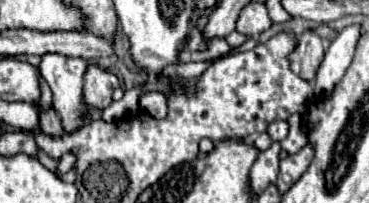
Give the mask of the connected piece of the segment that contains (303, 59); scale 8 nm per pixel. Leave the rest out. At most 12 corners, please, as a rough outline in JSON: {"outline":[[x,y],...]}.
{"outline":[[314,31],[298,37],[290,67],[314,79],[324,59],[322,39]]}

